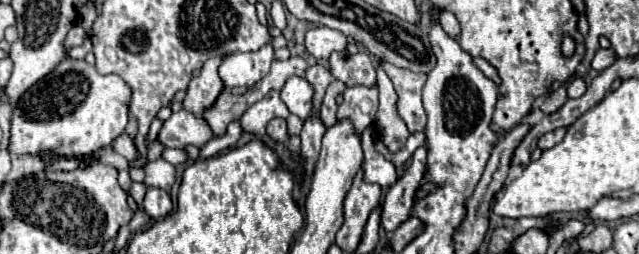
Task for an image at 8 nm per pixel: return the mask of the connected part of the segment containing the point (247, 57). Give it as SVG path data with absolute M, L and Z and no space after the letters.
M268 42L266 46L262 46L262 50L226 56L218 72L226 88L234 88L234 86L252 88L270 72L272 62L274 62L274 48Z

